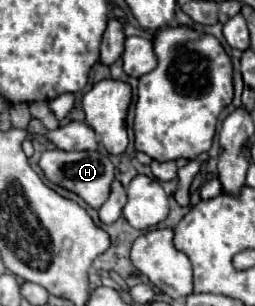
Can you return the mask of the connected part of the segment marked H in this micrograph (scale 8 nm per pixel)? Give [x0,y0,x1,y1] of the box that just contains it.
[40,149,114,209]

